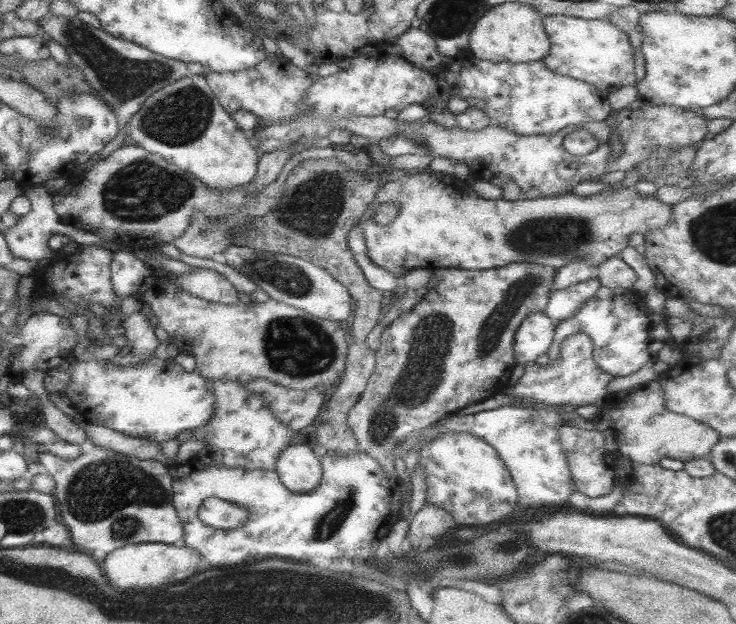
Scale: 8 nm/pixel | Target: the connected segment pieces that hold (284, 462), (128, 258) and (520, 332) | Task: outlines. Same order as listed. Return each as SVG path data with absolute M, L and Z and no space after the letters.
M309 443L287 445L277 456L274 472L279 482L287 490L291 490L293 494L305 494L315 489L315 486L319 484L321 477L320 459L315 456L313 448Z
M117 252L112 254L110 263L110 281L113 294L123 299L135 296L135 292L145 282L149 266L137 260L131 252Z
M543 313L529 314L521 320L513 336L513 358L516 364L529 364L545 354L554 334L555 325Z

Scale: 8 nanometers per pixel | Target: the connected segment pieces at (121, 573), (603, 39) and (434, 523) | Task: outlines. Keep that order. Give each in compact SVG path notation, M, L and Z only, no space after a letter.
M144 542L128 544L109 551L99 565L109 586L119 590L143 590L183 580L189 574L197 572L195 568L200 562L199 554L187 546Z
M557 14L543 16L541 22L550 44L542 61L551 72L587 82L595 88L621 88L636 83L633 49L627 35L612 22Z
M431 504L421 506L408 525L406 535L410 546L415 549L419 548L421 540L435 540L437 536L449 533L451 528L459 526L453 516L449 516L441 507Z

